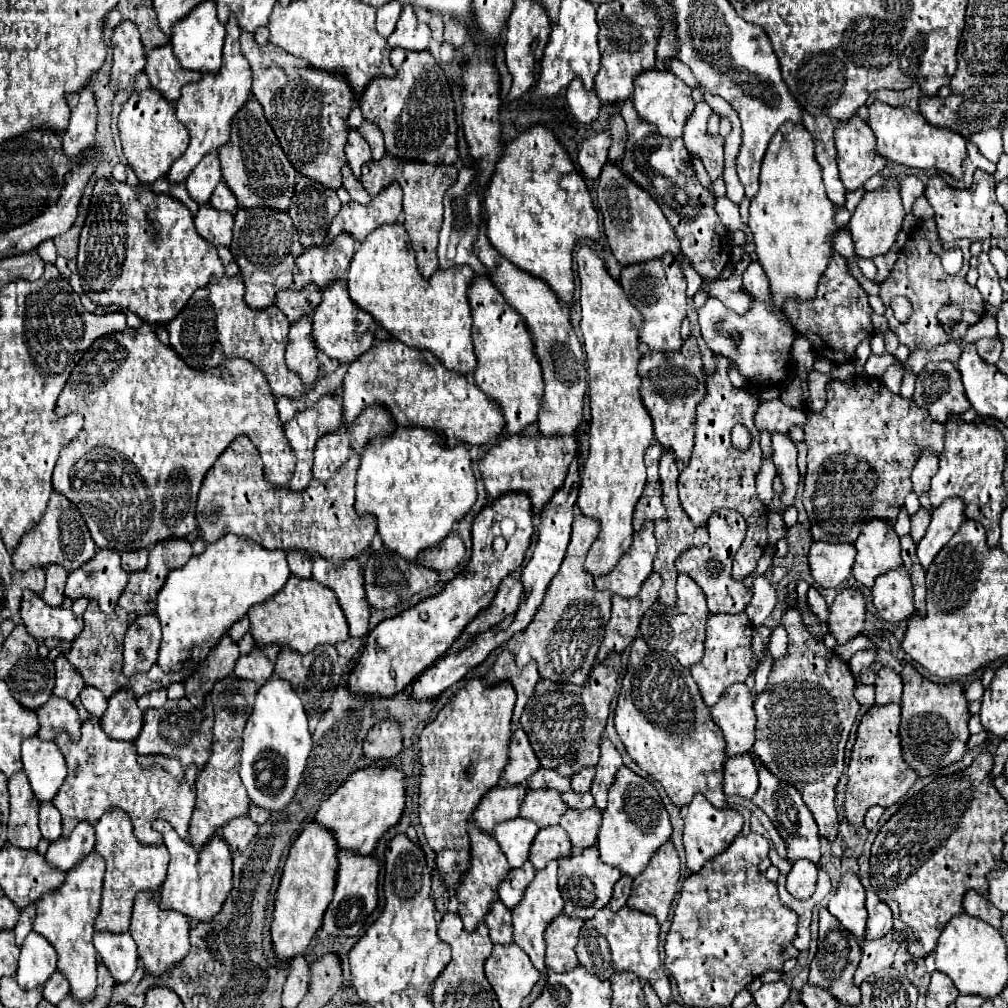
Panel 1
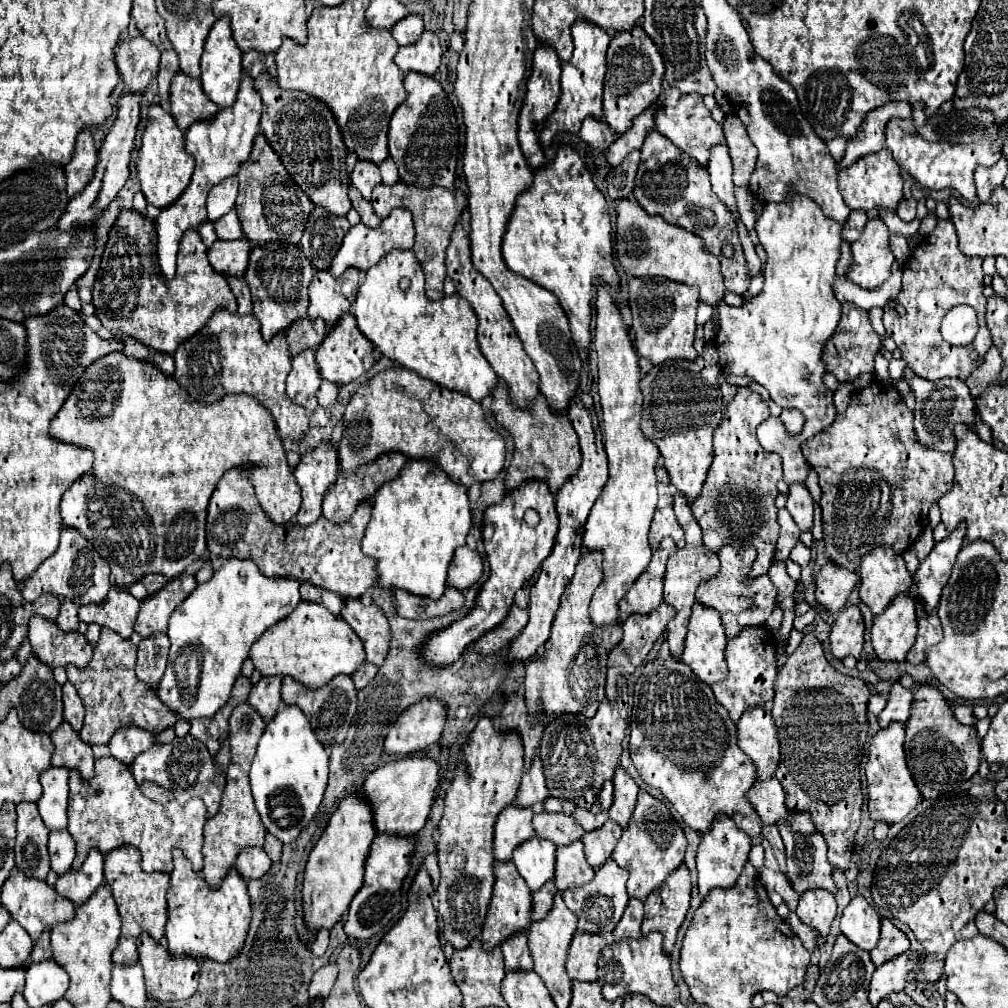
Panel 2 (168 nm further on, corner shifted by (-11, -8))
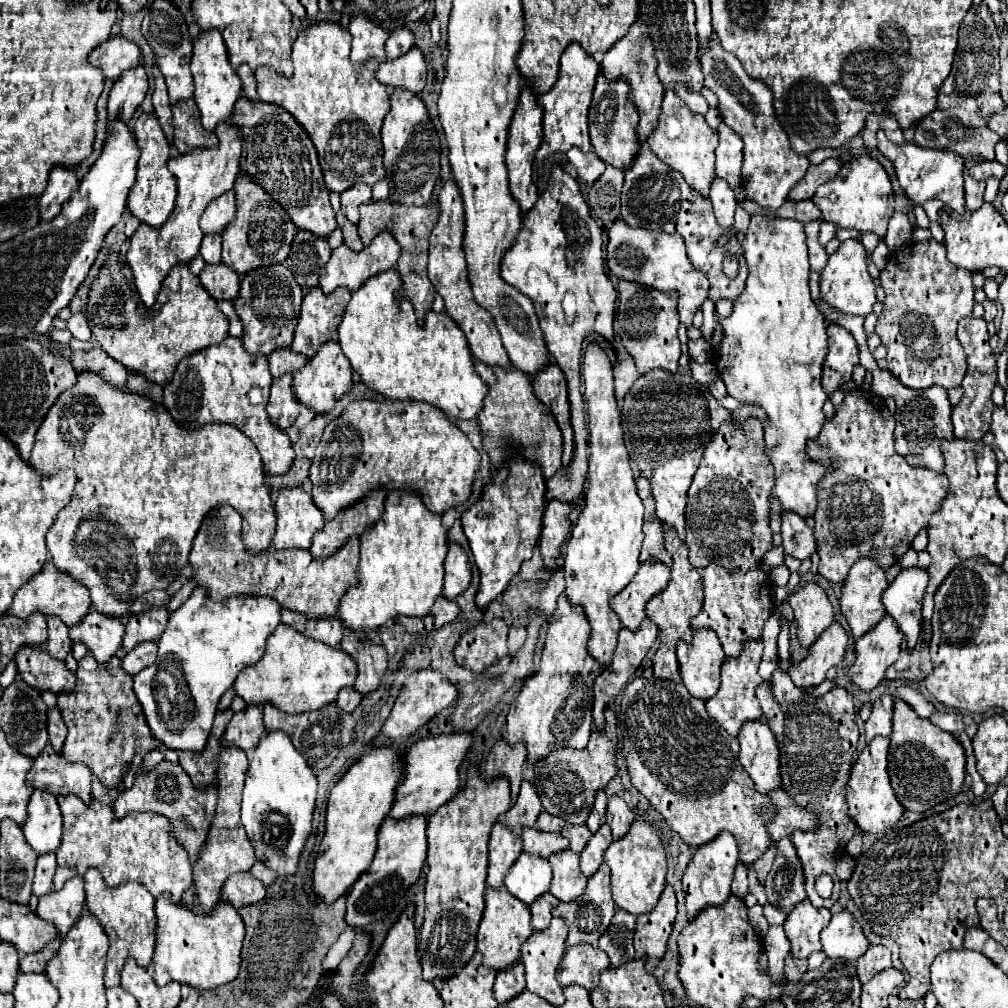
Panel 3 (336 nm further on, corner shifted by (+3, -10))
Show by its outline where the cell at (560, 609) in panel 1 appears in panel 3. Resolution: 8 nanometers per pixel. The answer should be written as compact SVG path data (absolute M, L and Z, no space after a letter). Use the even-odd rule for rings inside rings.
M562 593L562 597L558 597L556 611L550 615L550 621L548 621L540 667L536 673L528 675L522 681L514 697L514 707L508 713L508 721L506 721L504 739L510 745L520 743L522 739L526 743L530 763L544 759L550 751L560 749L564 745L582 749L588 743L588 737L592 731L592 685L594 685L596 675L600 673L600 663L596 663L596 659L592 659L592 655L588 655L588 649L586 649L588 635L590 635L590 625L584 615L584 609L576 607L574 603L568 603L568 595Z

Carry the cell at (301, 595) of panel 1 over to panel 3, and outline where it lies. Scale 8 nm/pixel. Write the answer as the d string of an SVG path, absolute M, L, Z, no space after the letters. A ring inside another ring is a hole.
M280 623L268 637L260 663L240 673L234 689L248 705L274 703L286 713L304 713L334 701L342 687L354 685L356 675L356 663L348 653L336 647L324 647L324 643L316 643L316 639L308 639L286 623Z

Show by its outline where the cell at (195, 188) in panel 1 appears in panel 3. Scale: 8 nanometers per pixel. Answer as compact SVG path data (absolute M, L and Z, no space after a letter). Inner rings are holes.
M226 191L224 195L212 199L212 203L204 209L204 215L200 217L200 229L204 233L220 233L234 219L234 211L234 191Z

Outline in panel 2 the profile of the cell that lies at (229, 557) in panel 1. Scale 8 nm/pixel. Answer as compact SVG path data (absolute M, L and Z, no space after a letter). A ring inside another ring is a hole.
M226 561L226 565L222 565L222 569L218 569L208 583L198 585L194 593L170 617L168 639L172 645L164 677L156 687L160 701L186 721L214 717L214 713L222 709L230 699L230 691L242 671L244 661L248 659L252 643L266 629L288 617L300 603L298 587L300 585L294 585L294 581L270 581L270 577L262 577L252 561Z

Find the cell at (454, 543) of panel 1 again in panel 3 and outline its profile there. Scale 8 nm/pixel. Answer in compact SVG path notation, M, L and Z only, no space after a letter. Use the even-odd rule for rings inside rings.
M450 543L450 549L444 561L444 571L446 571L446 577L444 577L442 595L446 599L454 599L468 589L472 579L472 567L468 561L468 555L458 543Z

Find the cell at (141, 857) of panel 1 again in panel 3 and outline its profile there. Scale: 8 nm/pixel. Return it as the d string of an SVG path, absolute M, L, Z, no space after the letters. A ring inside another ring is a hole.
M88 869L84 875L86 881L86 903L90 907L90 913L98 917L100 925L104 927L110 949L106 955L106 971L104 981L106 987L120 985L120 971L126 957L136 957L138 965L148 967L154 953L154 929L156 929L156 915L154 915L154 897L148 893L146 887L140 887L138 883L126 883L120 887L108 887L104 885L104 879L100 871Z

